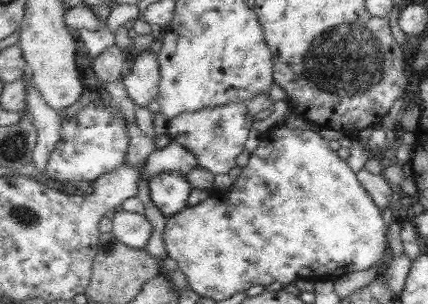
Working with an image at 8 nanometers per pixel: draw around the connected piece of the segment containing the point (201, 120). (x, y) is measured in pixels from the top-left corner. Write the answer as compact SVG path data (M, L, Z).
M231 102L224 107L186 112L180 117L167 120L166 129L170 142L177 142L189 148L198 156L199 166L205 166L215 175L228 174L236 166L236 158L247 148L252 130L253 117L246 105L246 102Z

